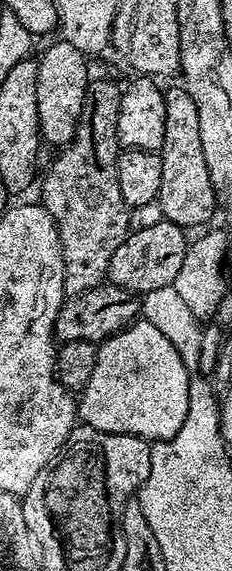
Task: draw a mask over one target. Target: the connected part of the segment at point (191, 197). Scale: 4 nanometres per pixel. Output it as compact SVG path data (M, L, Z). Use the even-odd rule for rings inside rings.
M183 87L165 90L164 143L161 147L164 172L160 178L157 203L162 217L174 225L191 227L202 225L216 209L214 184L204 163L204 150L200 143L199 116L191 95Z

